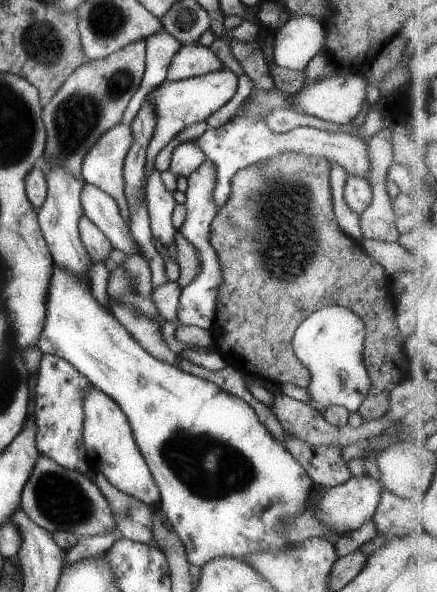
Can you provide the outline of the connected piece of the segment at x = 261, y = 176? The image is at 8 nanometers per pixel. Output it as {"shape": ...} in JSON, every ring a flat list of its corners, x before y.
{"shape":[[276,153,270,159,262,159,248,167,241,168,236,171,230,181,230,195,224,201,220,209,217,209,216,215,212,219,210,225,210,245,216,251,218,263,220,263,220,271,222,271,222,283,218,287,218,295,216,297,216,311,212,328,208,332,208,339,214,346,214,350,224,359,227,366,233,366,240,374,247,374,254,378,262,378,264,381,270,381,272,384,291,384,297,387,306,388,310,383,310,371,296,358,291,345,291,338,300,325,300,321,304,321,310,313,327,306,340,306,352,311,356,317,360,318,364,325,364,341,362,344,362,362,366,368,368,378,370,379,370,395,367,395,363,403,358,407,358,413,363,421,372,421,376,417,380,417,386,409,388,409,388,400,386,395,394,385,398,385,403,377,408,374,407,368,417,364,417,357,413,355,406,347,395,325,395,292,393,292,393,282,386,271,373,261,366,251,359,245,358,241,354,241,346,236,338,227,335,221,333,208,331,205,330,185,329,185,330,163,326,159,318,159,318,157,302,157,298,153]]}

